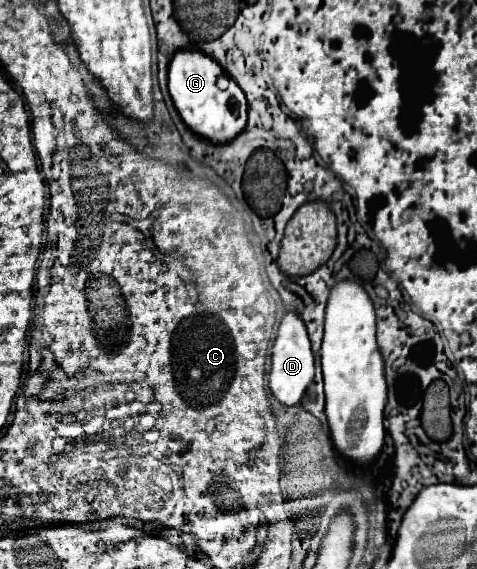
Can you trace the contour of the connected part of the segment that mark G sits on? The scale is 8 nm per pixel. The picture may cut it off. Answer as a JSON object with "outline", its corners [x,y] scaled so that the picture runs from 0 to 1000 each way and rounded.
{"outline":[[[373,86],[352,118],[352,156],[386,216],[419,241],[449,251],[491,244],[516,220],[516,170],[491,139],[482,139],[482,163],[453,153],[453,135],[465,125],[444,97],[411,86]]]}

